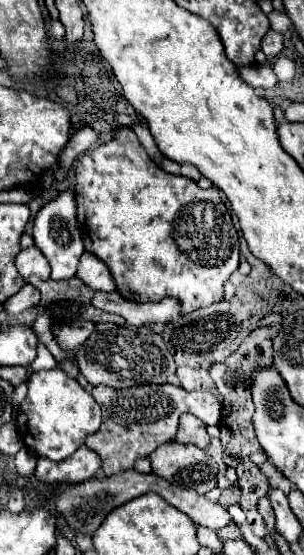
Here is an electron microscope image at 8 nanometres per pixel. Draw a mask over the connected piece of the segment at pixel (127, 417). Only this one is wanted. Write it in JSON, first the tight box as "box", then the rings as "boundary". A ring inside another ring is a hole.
{"box":[85,385,221,475],"boundary":[[[105,385],[93,387],[91,395],[101,405],[103,423],[101,429],[87,437],[85,445],[95,451],[103,461],[103,471],[107,475],[115,475],[119,471],[131,469],[135,459],[147,457],[159,445],[171,441],[177,431],[177,421],[181,413],[193,413],[205,425],[219,425],[221,421],[221,403],[215,395],[207,393],[191,393],[183,387],[165,385],[141,385],[131,389],[111,389]]]}

